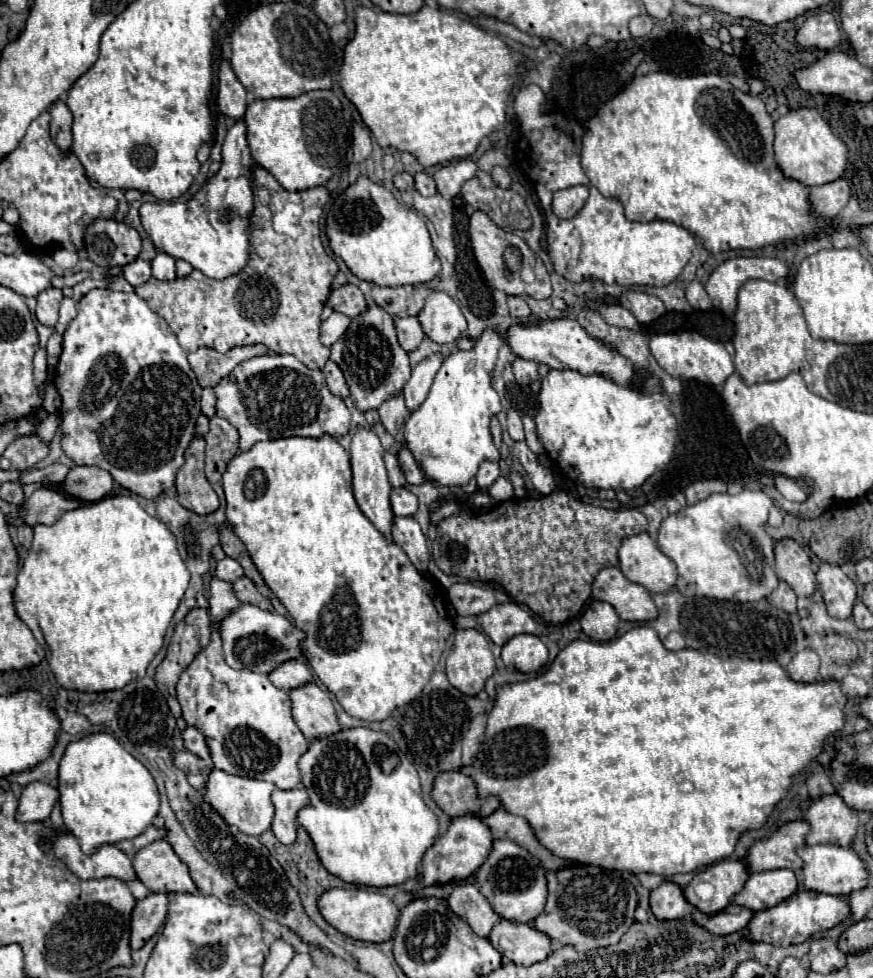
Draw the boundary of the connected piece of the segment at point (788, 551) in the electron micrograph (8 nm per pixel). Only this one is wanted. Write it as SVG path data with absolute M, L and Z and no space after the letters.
M781 539L775 545L775 571L777 577L789 583L799 597L811 597L817 589L811 559L793 539Z

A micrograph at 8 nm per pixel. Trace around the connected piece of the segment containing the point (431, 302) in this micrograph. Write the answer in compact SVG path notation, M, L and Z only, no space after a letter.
M431 293L423 311L417 315L423 331L435 343L455 343L467 331L467 321L459 305L447 293Z

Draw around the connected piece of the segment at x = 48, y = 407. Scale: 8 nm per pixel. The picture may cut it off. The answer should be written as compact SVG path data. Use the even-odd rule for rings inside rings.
M51 383L47 387L47 391L45 391L45 411L47 413L55 413L55 411L59 411L59 407L61 407L61 397L59 397L55 385Z

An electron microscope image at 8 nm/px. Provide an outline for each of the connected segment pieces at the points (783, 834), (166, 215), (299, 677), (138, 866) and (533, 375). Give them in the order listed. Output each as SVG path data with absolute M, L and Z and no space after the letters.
M791 821L779 827L773 835L755 841L747 849L747 857L743 859L747 871L759 873L759 871L771 871L781 867L799 871L803 867L803 861L797 857L795 849L799 845L805 845L807 831L809 825L805 821Z
M237 121L235 127L227 131L221 155L223 155L221 169L215 175L207 177L207 181L197 189L197 193L187 203L143 203L139 209L141 223L159 251L169 253L175 259L187 261L193 265L193 269L205 273L211 279L219 279L219 281L241 273L249 265L249 255L251 255L249 223L253 215L253 197L255 197L253 195L253 173L251 173L253 159L247 147L243 121Z
M289 659L285 663L281 663L281 667L275 667L269 673L269 681L283 691L291 691L295 687L301 687L305 683L311 681L311 673L307 669L307 665L303 661L297 659Z
M163 839L143 847L133 857L137 879L151 893L195 893L195 883L185 863Z
M517 357L517 359L513 361L513 373L515 373L517 383L529 385L531 381L537 379L537 363L535 363L535 361L529 361L529 359Z

